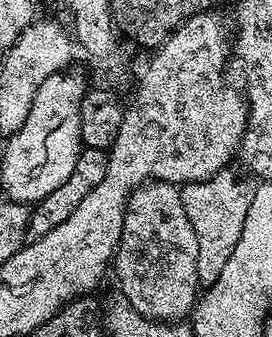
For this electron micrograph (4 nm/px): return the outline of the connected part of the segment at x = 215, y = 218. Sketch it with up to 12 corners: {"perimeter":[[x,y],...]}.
{"perimeter":[[232,171],[180,189],[197,282],[228,261],[253,190]]}

